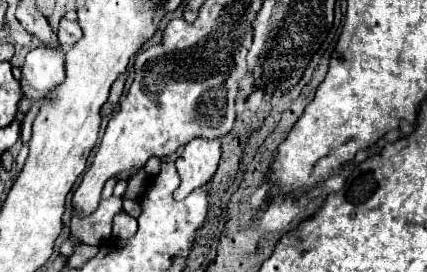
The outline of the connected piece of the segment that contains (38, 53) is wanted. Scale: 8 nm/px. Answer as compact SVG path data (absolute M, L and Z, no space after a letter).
M39 44L25 56L21 72L29 86L39 90L41 94L49 94L55 84L63 82L63 54L59 52L59 48Z

